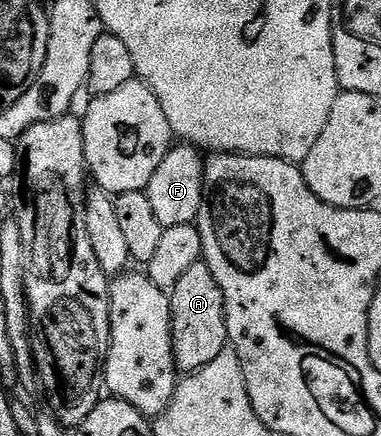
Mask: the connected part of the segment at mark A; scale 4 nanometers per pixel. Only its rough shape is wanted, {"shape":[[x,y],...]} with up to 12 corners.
{"shape":[[200,260],[169,291],[175,369],[228,349],[221,290]]}

